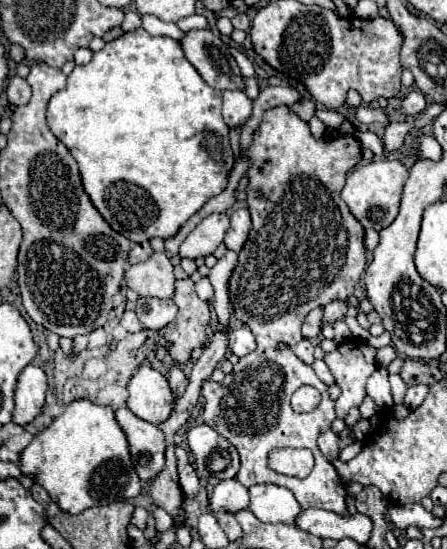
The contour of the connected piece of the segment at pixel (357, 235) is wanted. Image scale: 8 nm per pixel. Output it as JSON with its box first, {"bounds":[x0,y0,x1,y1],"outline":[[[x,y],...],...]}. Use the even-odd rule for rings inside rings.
{"bounds":[202,105,366,515],"outline":[[[278,105],[264,113],[262,125],[246,155],[252,159],[252,167],[248,169],[248,189],[246,189],[246,203],[252,215],[252,231],[248,235],[244,249],[238,253],[238,265],[230,279],[230,303],[234,307],[234,315],[240,321],[244,321],[256,335],[258,347],[254,353],[242,357],[234,365],[234,371],[224,377],[222,385],[230,385],[230,387],[218,387],[218,383],[214,381],[206,381],[202,385],[202,397],[206,399],[202,417],[204,423],[208,423],[214,431],[226,437],[240,453],[242,465],[236,479],[240,479],[244,487],[266,483],[282,485],[294,493],[302,509],[320,507],[326,511],[334,511],[338,515],[346,515],[348,513],[346,487],[340,481],[340,475],[336,473],[334,465],[320,453],[316,445],[318,435],[328,431],[332,421],[336,419],[334,401],[328,397],[328,385],[324,385],[316,377],[314,369],[304,361],[300,361],[292,351],[288,349],[276,351],[276,343],[278,341],[290,345],[300,343],[302,341],[300,325],[304,317],[314,307],[328,305],[334,299],[346,301],[352,295],[354,285],[360,281],[360,275],[366,267],[364,227],[350,213],[348,205],[340,199],[340,189],[346,183],[346,173],[362,161],[362,147],[360,141],[352,135],[332,133],[332,137],[328,135],[316,139],[310,133],[310,125],[306,121],[302,121],[296,113],[292,113],[288,105]],[[302,385],[314,385],[322,393],[321,402],[312,413],[294,413],[290,407],[290,395]],[[276,447],[308,447],[314,453],[316,467],[304,479],[292,478],[272,471],[266,461],[268,461],[268,453]]]}

